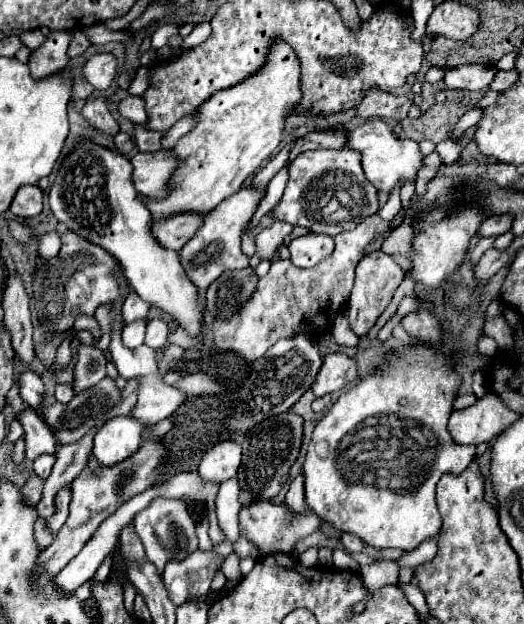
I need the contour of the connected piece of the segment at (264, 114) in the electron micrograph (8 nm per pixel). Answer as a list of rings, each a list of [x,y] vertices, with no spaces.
[[[274,43],[268,53],[268,63],[252,77],[242,81],[236,87],[230,87],[226,91],[214,93],[200,109],[196,115],[196,125],[192,131],[188,131],[174,147],[172,155],[184,163],[176,175],[172,175],[172,195],[168,199],[148,199],[144,197],[146,207],[152,211],[152,223],[160,221],[164,217],[180,215],[180,213],[196,213],[196,215],[206,215],[210,213],[220,201],[226,197],[234,195],[236,191],[242,189],[246,177],[254,175],[258,167],[262,165],[264,159],[272,155],[272,151],[278,147],[282,141],[282,127],[286,123],[286,117],[294,109],[294,105],[300,101],[300,63],[288,43]]]

